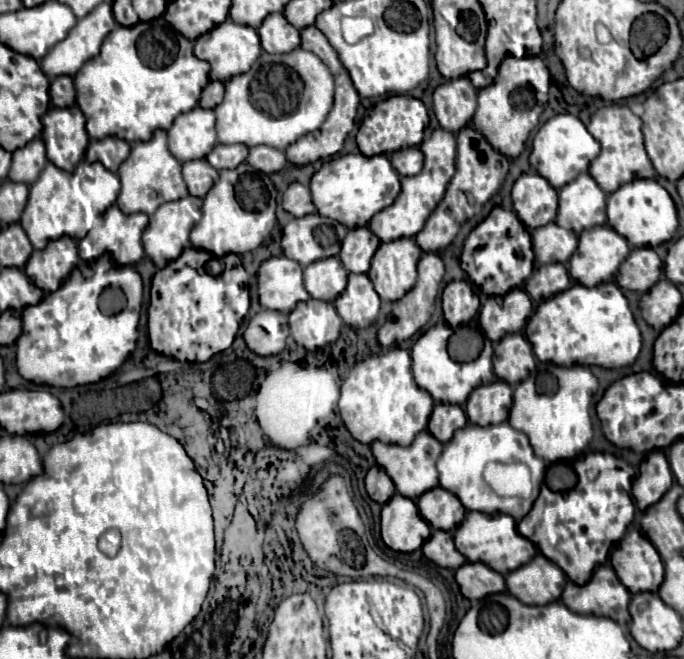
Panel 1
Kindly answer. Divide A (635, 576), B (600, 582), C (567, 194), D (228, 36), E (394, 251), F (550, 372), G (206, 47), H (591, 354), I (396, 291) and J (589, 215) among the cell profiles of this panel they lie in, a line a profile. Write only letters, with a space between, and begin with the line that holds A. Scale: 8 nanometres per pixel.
A
B
C J
D G
E I
F
H

